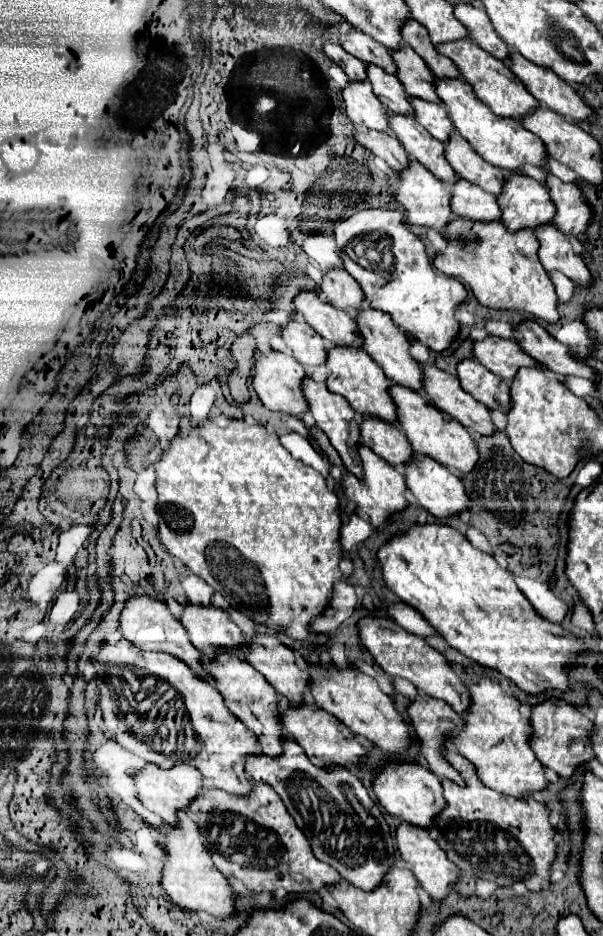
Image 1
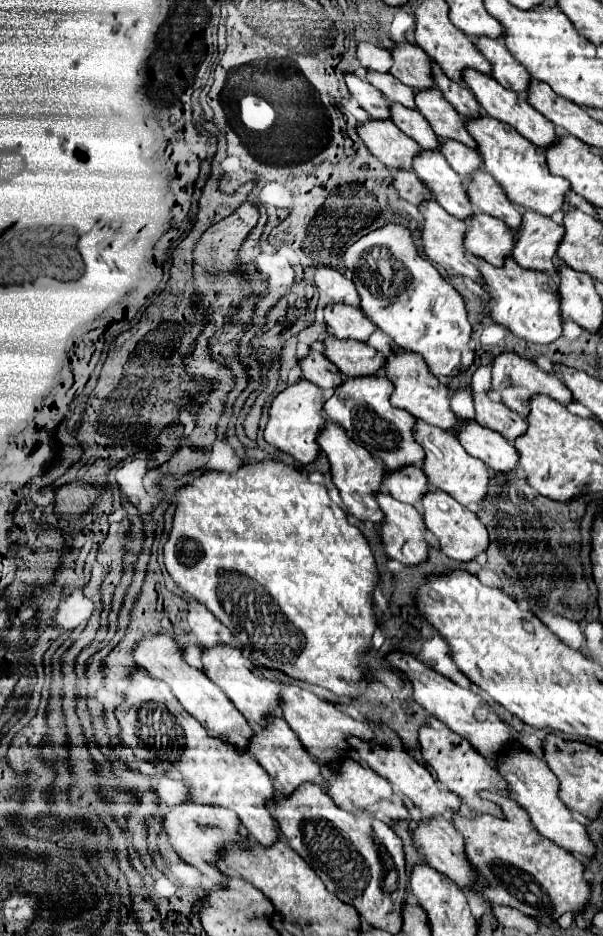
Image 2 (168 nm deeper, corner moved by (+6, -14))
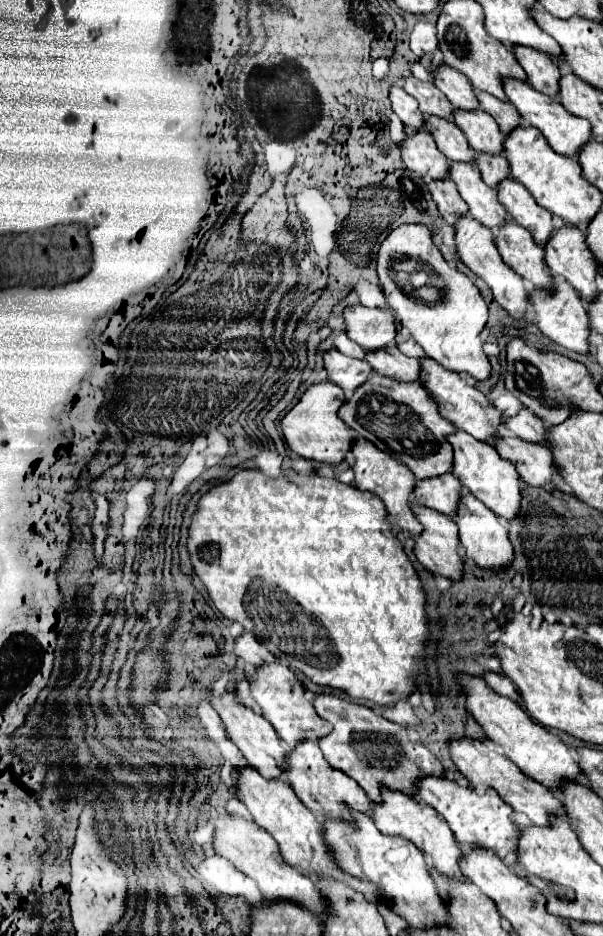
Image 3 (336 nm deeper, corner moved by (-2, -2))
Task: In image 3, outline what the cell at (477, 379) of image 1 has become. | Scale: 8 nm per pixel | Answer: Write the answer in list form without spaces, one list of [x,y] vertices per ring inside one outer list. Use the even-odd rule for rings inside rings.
[[[519,410],[517,416],[503,418],[503,426],[509,428],[515,436],[527,440],[527,442],[539,442],[545,444],[545,424],[539,416],[535,416],[531,410]]]

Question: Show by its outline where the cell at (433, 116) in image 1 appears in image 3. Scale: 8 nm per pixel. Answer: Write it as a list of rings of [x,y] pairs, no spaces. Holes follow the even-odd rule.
[[[477,152],[477,162],[473,166],[479,170],[483,182],[491,188],[495,188],[503,178],[509,176],[509,162],[505,160],[503,154],[481,154],[481,152]]]

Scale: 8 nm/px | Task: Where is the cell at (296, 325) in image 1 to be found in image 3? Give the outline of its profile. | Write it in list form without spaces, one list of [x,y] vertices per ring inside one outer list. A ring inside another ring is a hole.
[[[335,348],[323,354],[323,362],[329,380],[341,386],[347,394],[351,394],[357,386],[361,386],[371,374],[371,366],[365,360],[345,356]]]

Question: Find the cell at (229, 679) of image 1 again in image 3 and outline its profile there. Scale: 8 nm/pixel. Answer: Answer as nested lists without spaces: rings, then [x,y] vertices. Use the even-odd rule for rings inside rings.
[[[301,740],[287,754],[287,766],[283,770],[283,776],[289,780],[291,788],[299,796],[299,800],[315,814],[331,814],[331,816],[349,818],[343,802],[355,810],[361,810],[361,812],[369,810],[367,794],[361,790],[361,786],[357,786],[357,782],[353,778],[349,778],[345,772],[327,764],[327,760],[323,758],[323,754],[319,750],[317,740]]]

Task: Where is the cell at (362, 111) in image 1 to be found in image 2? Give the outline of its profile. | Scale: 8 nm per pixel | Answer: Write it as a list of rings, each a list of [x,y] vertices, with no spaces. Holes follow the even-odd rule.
[[[371,120],[363,124],[357,132],[367,144],[367,148],[373,152],[373,156],[379,158],[387,168],[411,170],[413,158],[421,154],[419,144],[401,130],[397,130],[397,126],[391,120]]]

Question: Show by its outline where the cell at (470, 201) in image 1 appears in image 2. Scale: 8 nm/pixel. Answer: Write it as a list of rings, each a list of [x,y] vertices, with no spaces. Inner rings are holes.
[[[475,214],[471,228],[465,236],[465,248],[469,254],[483,258],[493,266],[503,266],[511,258],[515,246],[515,234],[503,226],[501,220],[485,214]]]

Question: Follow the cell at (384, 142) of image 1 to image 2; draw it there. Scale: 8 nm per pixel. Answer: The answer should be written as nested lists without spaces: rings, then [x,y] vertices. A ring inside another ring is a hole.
[[[397,170],[395,188],[397,188],[397,192],[399,192],[401,198],[405,198],[407,202],[411,202],[411,204],[415,204],[415,206],[433,200],[433,194],[423,186],[421,178],[419,178],[415,172]]]

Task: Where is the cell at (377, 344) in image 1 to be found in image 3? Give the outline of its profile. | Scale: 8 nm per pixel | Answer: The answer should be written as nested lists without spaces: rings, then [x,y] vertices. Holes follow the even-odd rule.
[[[427,356],[421,358],[419,362],[421,362],[421,384],[425,384],[425,390],[429,390],[429,394],[435,398],[435,402],[439,406],[439,414],[445,420],[453,422],[455,426],[459,426],[459,430],[475,436],[477,440],[491,444],[497,434],[497,426],[501,424],[501,412],[491,406],[491,402],[485,398],[483,392],[475,390],[457,372],[443,368],[433,358],[427,358]]]

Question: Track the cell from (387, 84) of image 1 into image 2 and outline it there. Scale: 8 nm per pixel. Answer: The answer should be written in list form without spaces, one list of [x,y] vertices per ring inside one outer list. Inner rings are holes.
[[[391,104],[391,110],[393,110],[393,122],[397,124],[397,128],[409,134],[423,150],[437,150],[437,146],[441,146],[443,140],[433,132],[429,122],[417,110],[409,110],[397,104]]]

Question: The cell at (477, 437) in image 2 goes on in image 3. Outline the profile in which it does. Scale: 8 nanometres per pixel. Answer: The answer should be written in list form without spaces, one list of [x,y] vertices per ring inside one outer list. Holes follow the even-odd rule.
[[[495,438],[497,452],[503,454],[505,460],[513,462],[519,476],[531,484],[545,490],[555,490],[553,482],[553,466],[551,466],[551,450],[543,444],[525,442],[521,438]]]

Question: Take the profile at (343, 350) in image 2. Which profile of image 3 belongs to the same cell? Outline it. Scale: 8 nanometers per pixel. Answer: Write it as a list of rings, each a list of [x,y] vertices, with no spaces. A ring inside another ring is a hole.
[[[385,346],[385,350],[375,350],[373,354],[365,354],[365,360],[381,376],[405,382],[417,380],[419,376],[419,360],[405,356],[397,346]]]

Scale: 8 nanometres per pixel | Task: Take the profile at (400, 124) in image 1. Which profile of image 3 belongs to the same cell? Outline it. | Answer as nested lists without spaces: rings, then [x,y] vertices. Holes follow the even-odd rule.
[[[451,162],[449,176],[457,184],[457,190],[473,218],[487,228],[495,228],[505,222],[507,212],[501,208],[497,192],[481,180],[475,166],[469,166],[467,162]]]

